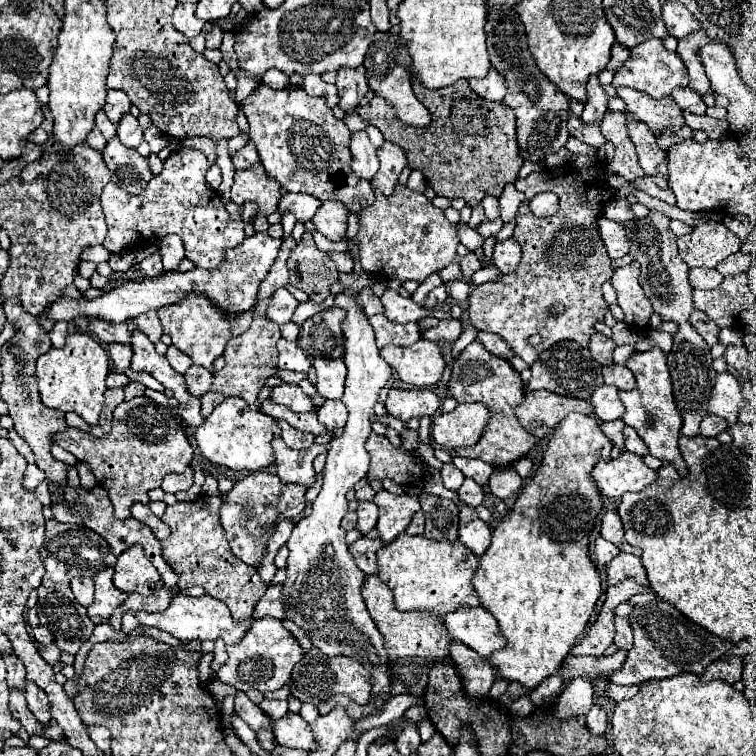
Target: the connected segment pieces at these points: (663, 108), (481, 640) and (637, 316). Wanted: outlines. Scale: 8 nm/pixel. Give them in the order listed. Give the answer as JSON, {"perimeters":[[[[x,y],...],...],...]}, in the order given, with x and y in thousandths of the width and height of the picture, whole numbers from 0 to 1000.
{"perimeters":[[[[820,115],[817,128],[828,136],[828,147],[841,160],[860,168],[865,181],[873,181],[876,176],[897,176],[905,168],[902,144],[897,144],[889,128],[876,128],[868,134],[860,126],[831,115]]],[[[606,803],[587,816],[587,829],[601,848],[619,853],[640,872],[669,853],[659,821],[640,803]]],[[[836,345],[828,353],[812,356],[810,377],[817,390],[817,403],[825,411],[825,427],[839,435],[854,435],[865,409],[860,396],[852,390],[844,366],[847,366],[847,351]]]]}

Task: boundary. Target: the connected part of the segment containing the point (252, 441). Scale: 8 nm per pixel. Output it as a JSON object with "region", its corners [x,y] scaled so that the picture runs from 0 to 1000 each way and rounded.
{"region":[[[317,525],[296,528],[259,567],[259,586],[267,602],[275,610],[310,623],[347,623],[357,618],[362,612],[360,581],[365,578],[370,578],[368,557],[347,546],[341,538],[325,536]]]}

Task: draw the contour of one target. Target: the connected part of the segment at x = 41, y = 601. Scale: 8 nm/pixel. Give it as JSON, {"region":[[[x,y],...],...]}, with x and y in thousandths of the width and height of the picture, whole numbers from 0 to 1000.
{"region":[[[74,687],[61,689],[61,716],[53,726],[53,739],[61,750],[61,761],[56,766],[56,774],[50,776],[50,816],[58,829],[71,840],[71,851],[93,866],[101,866],[111,848],[122,840],[124,824],[114,813],[114,803],[108,803],[93,782],[93,766],[95,763],[124,763],[132,755],[153,747],[153,734],[146,729],[146,721],[135,716],[130,705],[124,705],[116,697],[79,692]]]}

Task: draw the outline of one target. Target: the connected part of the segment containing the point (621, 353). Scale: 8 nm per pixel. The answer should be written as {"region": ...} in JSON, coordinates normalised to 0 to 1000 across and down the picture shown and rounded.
{"region":[[[835,456],[816,458],[811,464],[811,478],[820,483],[828,484],[831,475],[839,466],[839,459]]]}

